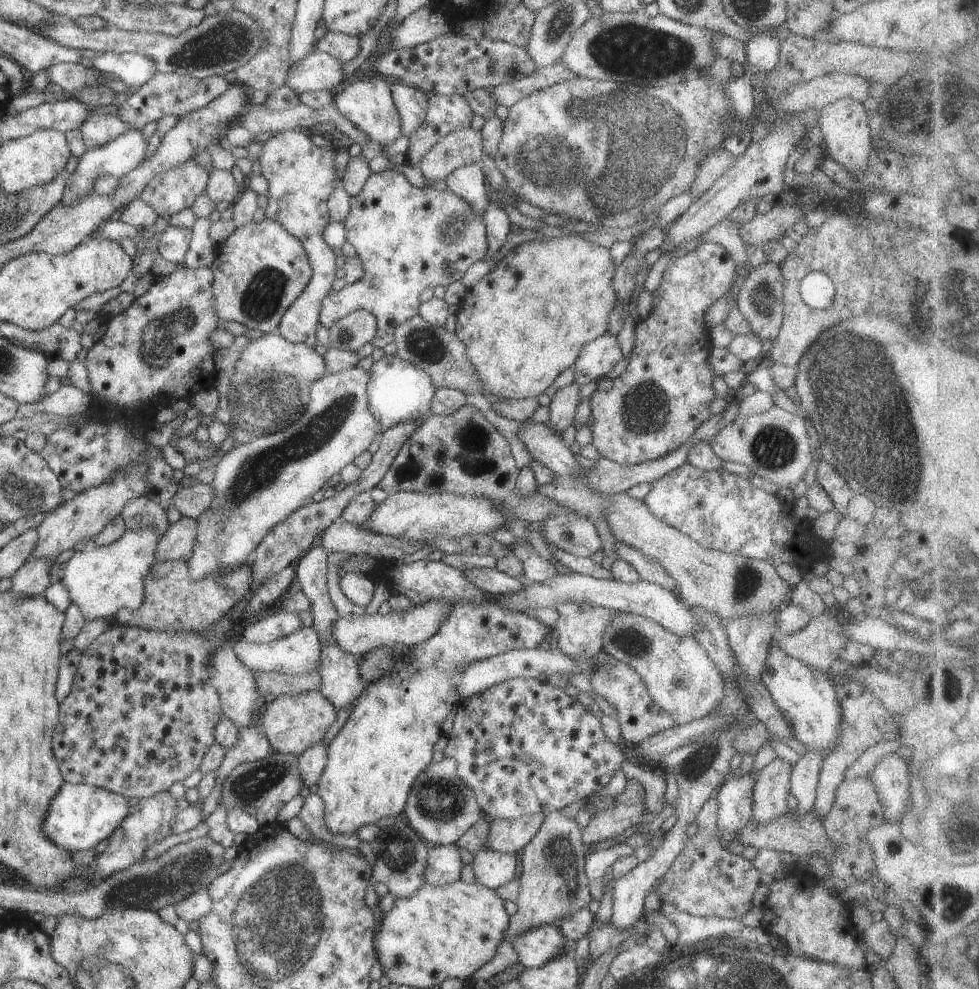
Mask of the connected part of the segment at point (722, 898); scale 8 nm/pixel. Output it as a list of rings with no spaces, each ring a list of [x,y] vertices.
[[[711,795],[700,812],[696,814],[698,830],[682,846],[682,852],[676,856],[672,867],[656,886],[659,901],[672,904],[680,912],[694,917],[717,917],[720,919],[740,920],[753,908],[752,898],[761,883],[762,872],[754,867],[752,861],[741,855],[728,852],[718,836],[718,802]]]

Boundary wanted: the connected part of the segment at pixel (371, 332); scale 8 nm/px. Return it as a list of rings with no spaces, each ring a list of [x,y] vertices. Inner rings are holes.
[[[358,309],[329,328],[329,347],[343,351],[354,351],[372,342],[377,333],[377,318],[367,310]]]

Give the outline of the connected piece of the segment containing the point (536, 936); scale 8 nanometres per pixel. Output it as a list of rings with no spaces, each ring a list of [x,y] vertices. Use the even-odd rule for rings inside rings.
[[[544,924],[532,928],[524,936],[512,940],[512,948],[518,952],[519,962],[526,968],[540,968],[554,956],[568,950],[569,944],[557,924]]]

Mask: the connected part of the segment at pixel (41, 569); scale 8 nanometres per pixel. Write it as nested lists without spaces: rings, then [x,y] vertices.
[[[44,558],[28,560],[13,574],[8,592],[14,592],[16,596],[24,596],[24,598],[44,595],[46,588],[52,582],[50,569],[53,564],[54,560],[44,560]]]

